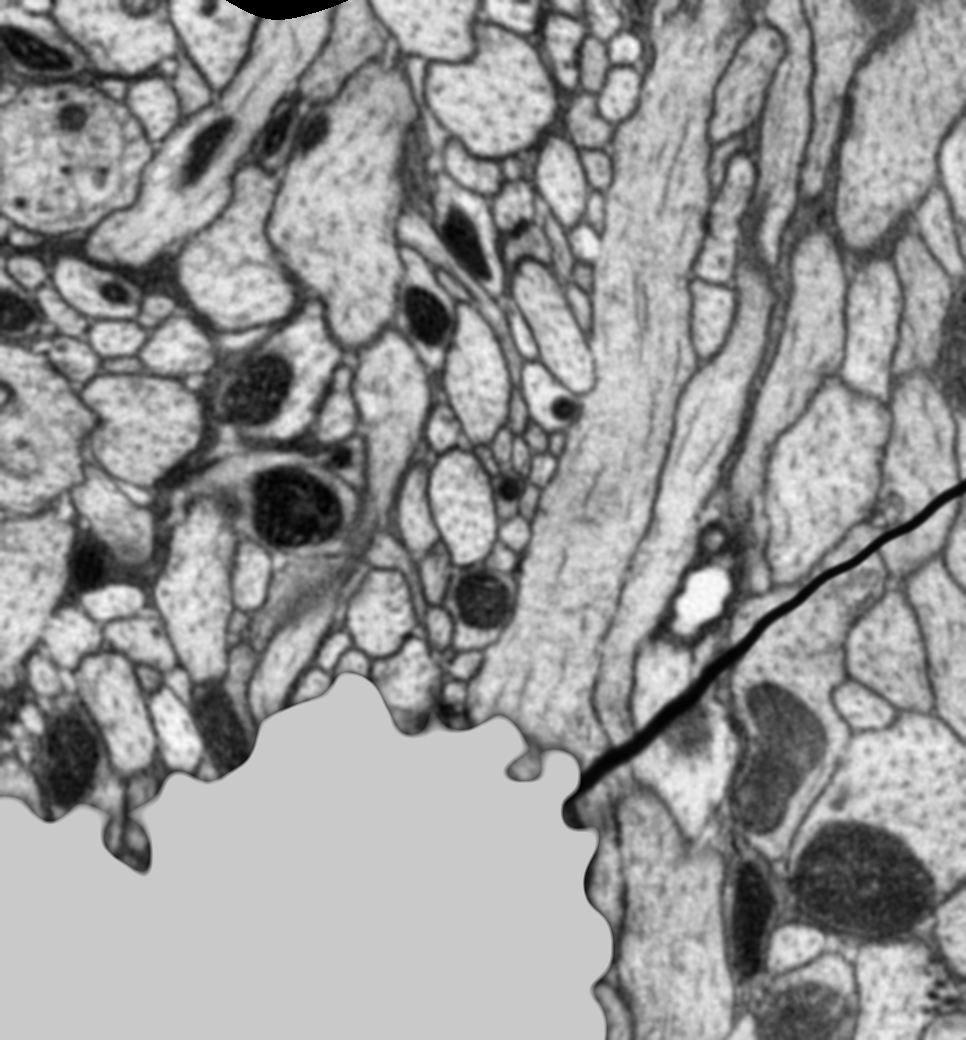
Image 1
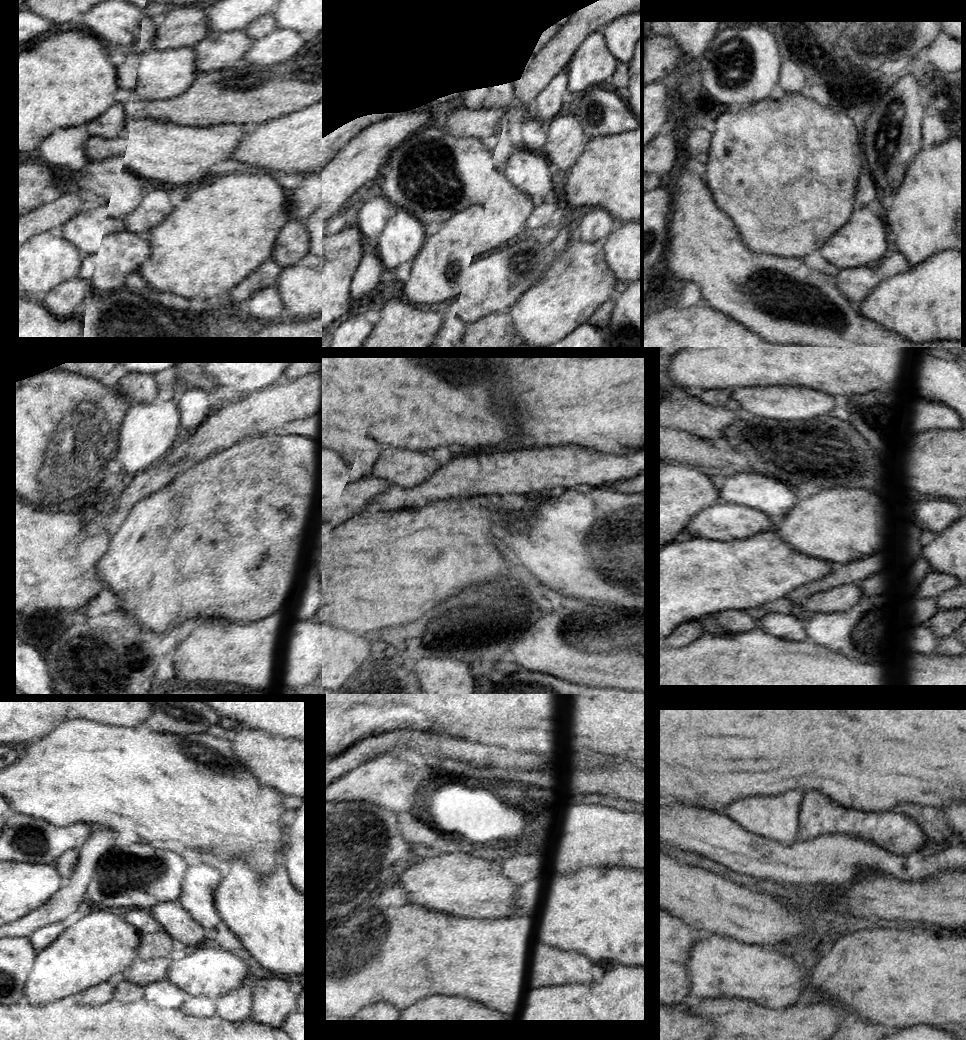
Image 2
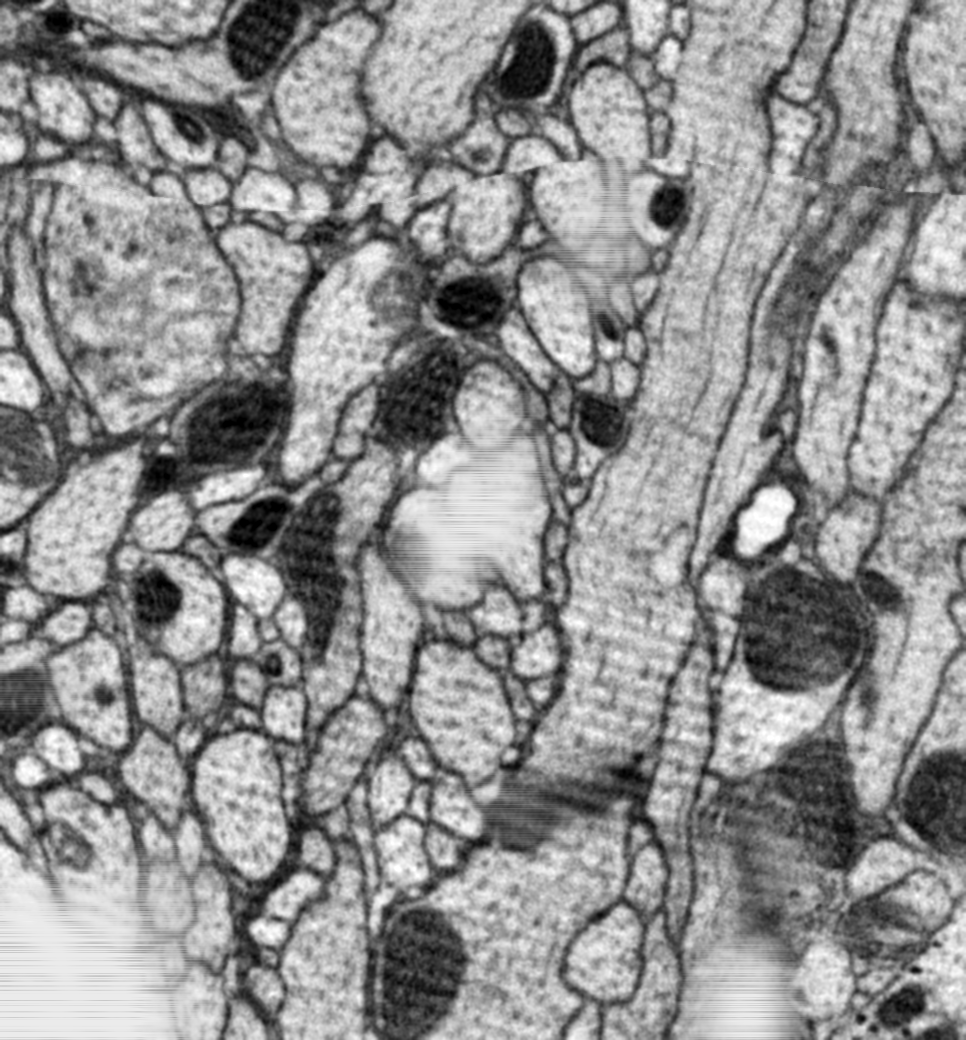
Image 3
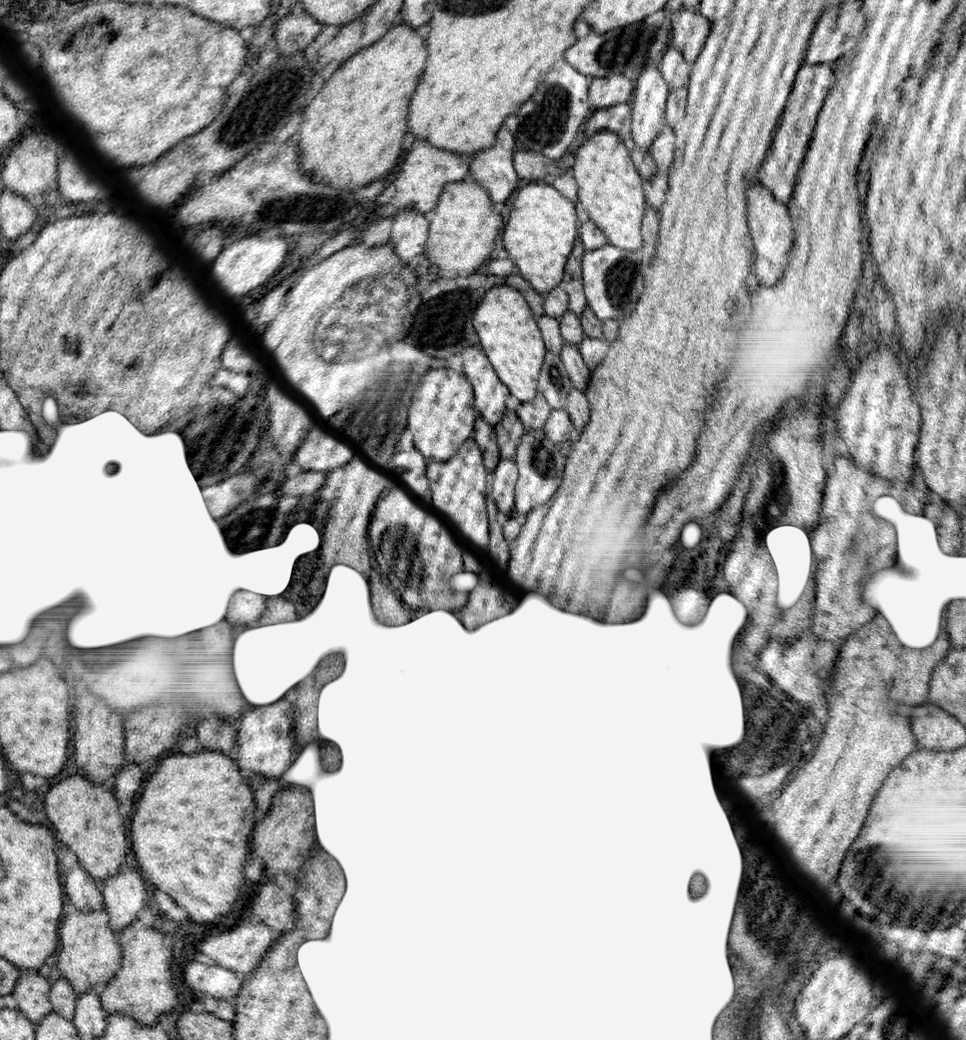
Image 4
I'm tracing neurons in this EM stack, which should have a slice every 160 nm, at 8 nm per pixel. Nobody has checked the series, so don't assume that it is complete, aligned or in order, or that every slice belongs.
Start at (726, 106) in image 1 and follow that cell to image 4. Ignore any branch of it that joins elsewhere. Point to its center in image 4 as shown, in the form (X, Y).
(836, 36)

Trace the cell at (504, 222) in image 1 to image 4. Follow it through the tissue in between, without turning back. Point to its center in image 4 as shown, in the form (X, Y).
(603, 93)

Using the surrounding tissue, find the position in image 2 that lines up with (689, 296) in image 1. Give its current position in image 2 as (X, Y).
(778, 786)

